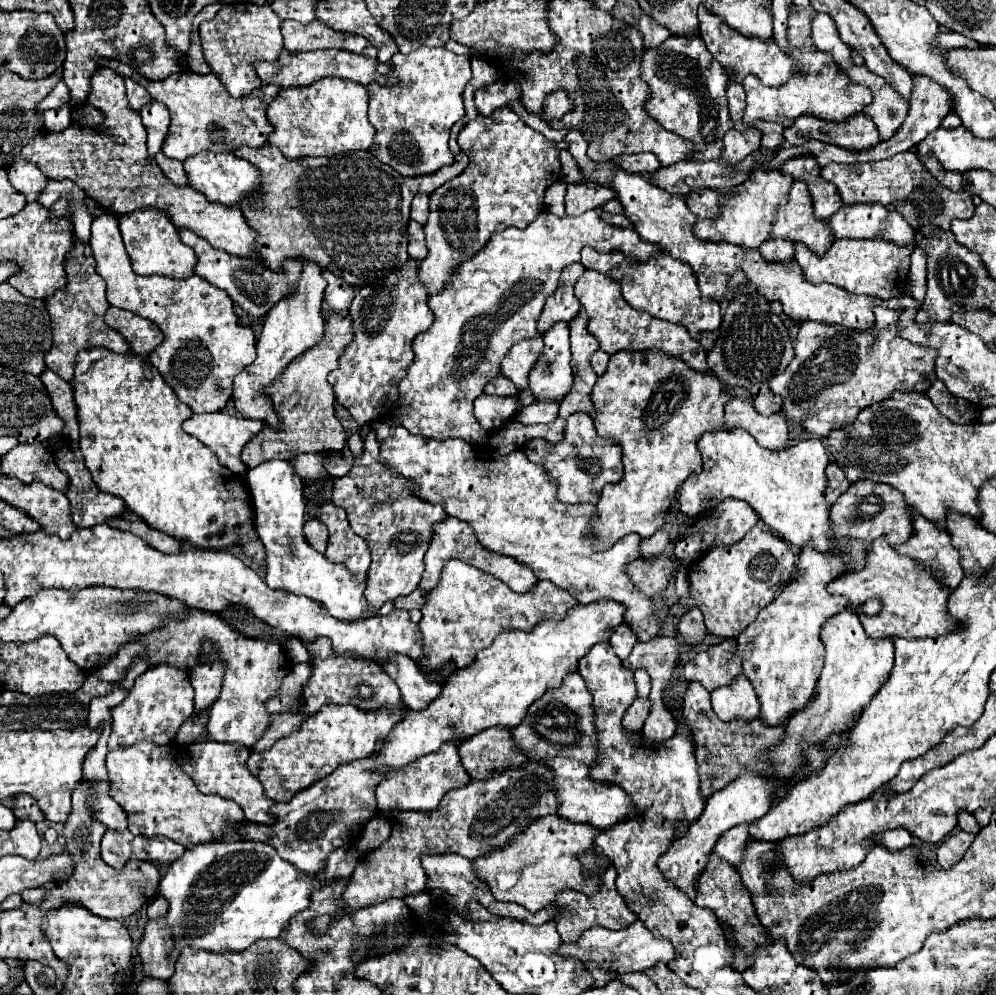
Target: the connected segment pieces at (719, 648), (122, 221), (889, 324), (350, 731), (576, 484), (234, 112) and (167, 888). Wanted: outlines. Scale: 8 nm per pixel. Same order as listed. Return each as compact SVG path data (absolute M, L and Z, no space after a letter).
M728 638L711 646L707 652L695 654L683 668L685 678L689 682L699 682L709 692L727 686L741 670L741 656L736 650L736 639Z
M151 208L151 210L137 210L131 214L125 214L123 218L119 218L119 228L121 228L127 254L133 264L133 270L137 274L159 274L159 276L167 276L175 280L193 276L197 256L193 248L189 248L187 244L179 240L177 228L165 216L165 212Z
M876 305L873 312L875 326L871 330L851 330L837 324L817 322L799 326L793 344L795 358L785 372L769 382L771 390L783 398L781 414L787 420L817 438L825 438L831 430L851 424L859 410L891 396L893 390L927 392L935 382L937 376L933 370L937 352L933 348L911 344L899 336L899 308L889 310Z
M327 704L317 714L303 720L299 730L277 740L269 750L251 752L247 760L249 772L263 784L265 794L275 802L289 802L297 792L309 788L317 780L329 776L337 766L375 752L375 742L391 732L405 712L391 716L385 710L365 712L355 706Z
M571 414L565 426L565 438L557 444L545 440L531 440L523 448L531 462L541 464L547 474L557 480L557 498L565 504L597 504L605 484L617 484L621 480L621 450L613 440L599 438L595 426L587 414Z
M131 72L131 78L141 82L153 100L163 102L171 112L171 128L169 136L163 142L163 154L167 158L185 160L199 150L213 150L213 152L233 152L237 146L247 144L251 148L259 148L267 142L271 134L271 124L265 118L266 108L279 94L279 86L263 84L255 88L255 92L247 96L233 98L225 84L215 76L209 74L195 74L195 72L179 72L171 74L161 82L145 82L137 72Z
M239 840L189 848L159 882L159 894L169 902L169 912L163 920L149 920L145 926L139 956L147 976L171 978L185 944L195 950L227 952L243 950L259 938L277 938L289 920L309 906L313 890L351 876L359 858L357 844L337 848L317 874L307 876L281 860L277 850L265 842Z

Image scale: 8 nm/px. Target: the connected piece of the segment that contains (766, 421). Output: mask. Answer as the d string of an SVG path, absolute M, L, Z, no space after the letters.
M731 388L731 398L725 404L725 428L747 430L763 448L767 450L783 450L787 448L789 430L787 422L781 414L763 416L755 412L751 392L743 388Z

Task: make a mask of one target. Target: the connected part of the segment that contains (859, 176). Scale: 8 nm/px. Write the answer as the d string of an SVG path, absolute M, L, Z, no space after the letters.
M913 150L895 154L893 158L879 160L879 162L865 162L865 164L827 164L821 168L821 176L827 182L833 182L837 186L837 192L843 200L843 204L881 204L881 206L893 206L909 226L915 230L925 224L935 224L943 230L949 230L951 220L955 218L971 218L975 212L975 204L971 200L971 194L967 192L951 192L949 188L943 188L927 172L927 168L921 164L917 154Z

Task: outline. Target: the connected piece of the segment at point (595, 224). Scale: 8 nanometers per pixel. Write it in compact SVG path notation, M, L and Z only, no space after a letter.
M545 208L537 216L537 220L533 220L525 230L507 228L507 232L491 236L487 248L483 248L479 256L473 256L465 264L459 264L459 268L455 270L457 276L453 276L451 284L447 284L443 292L429 298L429 308L435 320L427 332L419 334L413 340L415 358L407 368L405 378L399 382L399 400L393 410L393 416L413 434L435 440L461 438L477 446L487 436L487 432L473 416L473 400L483 394L483 388L495 376L501 374L501 360L507 356L513 344L541 336L537 330L537 318L543 310L545 298L557 288L561 270L573 262L579 262L579 252L585 246L591 246L597 252L605 254L619 250L625 258L635 262L647 262L649 258L663 254L663 248L655 244L645 244L645 240L641 240L635 230L605 224L597 210L585 212L581 216L559 218Z

